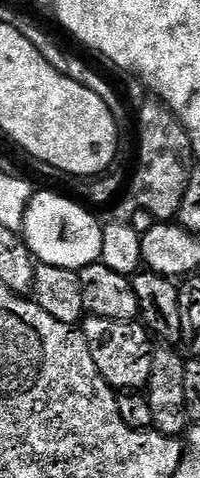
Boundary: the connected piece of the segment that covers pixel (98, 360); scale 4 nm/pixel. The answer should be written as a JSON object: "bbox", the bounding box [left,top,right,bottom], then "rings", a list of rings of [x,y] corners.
{"bbox":[81,316,153,392],"rings":[[[87,316],[81,323],[81,329],[93,352],[93,364],[97,364],[97,372],[101,372],[101,376],[110,384],[112,390],[139,392],[146,387],[151,376],[153,338],[142,321],[118,322]]]}

